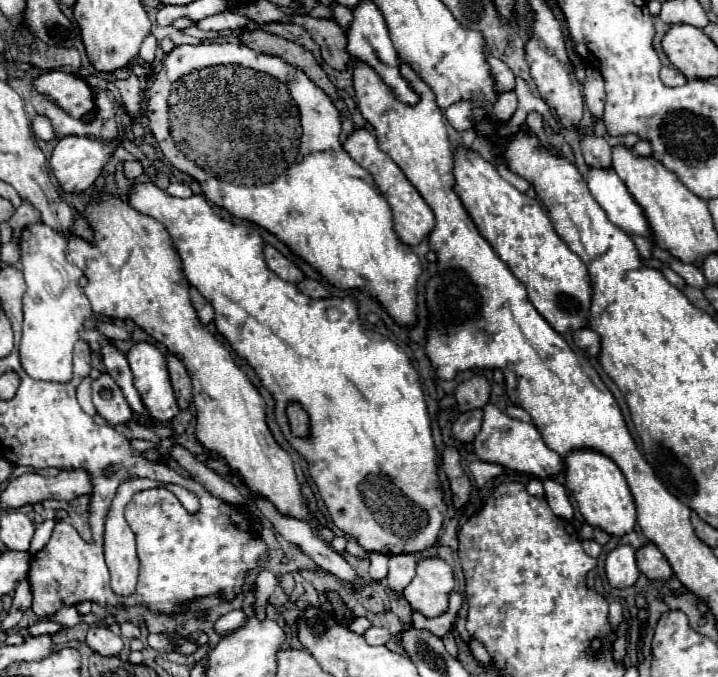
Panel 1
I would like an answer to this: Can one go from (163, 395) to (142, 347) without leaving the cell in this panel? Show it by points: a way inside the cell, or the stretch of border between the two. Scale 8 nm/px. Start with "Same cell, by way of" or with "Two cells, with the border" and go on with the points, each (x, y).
Same cell, by way of (152, 363)

